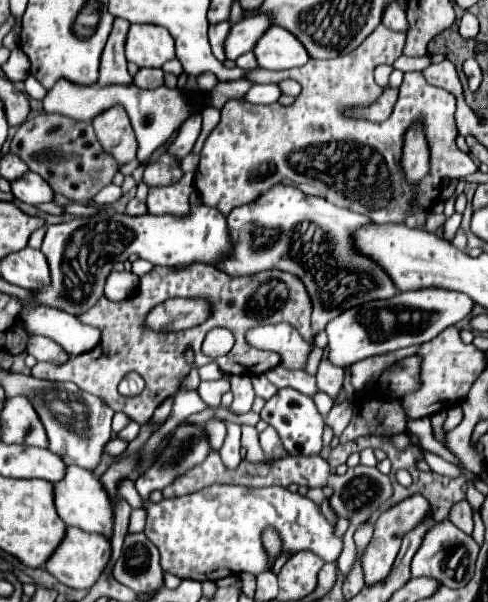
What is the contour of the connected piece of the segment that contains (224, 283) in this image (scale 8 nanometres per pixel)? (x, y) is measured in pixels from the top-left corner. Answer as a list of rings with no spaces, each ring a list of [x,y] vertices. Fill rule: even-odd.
[[[189,265],[181,269],[173,267],[153,267],[135,291],[125,297],[123,301],[109,301],[105,295],[85,313],[77,315],[77,319],[85,325],[91,325],[101,331],[101,341],[87,353],[81,355],[69,355],[69,359],[63,365],[53,363],[37,363],[31,369],[33,377],[47,379],[47,381],[73,381],[81,391],[87,391],[91,395],[101,397],[113,411],[127,413],[133,421],[139,421],[141,425],[151,419],[153,411],[171,397],[173,393],[173,377],[177,373],[189,373],[189,365],[183,359],[183,351],[187,345],[193,345],[197,367],[215,361],[219,369],[227,375],[261,375],[269,369],[275,369],[281,363],[281,355],[275,351],[261,351],[253,349],[245,333],[259,325],[269,323],[289,323],[297,331],[301,331],[301,337],[305,341],[313,339],[309,321],[311,321],[313,303],[311,297],[303,285],[303,281],[287,271],[261,271],[255,275],[243,275],[243,277],[231,277],[221,269],[213,269],[211,265]],[[169,297],[195,297],[205,299],[209,303],[209,317],[191,329],[175,331],[175,333],[149,333],[141,329],[141,321],[145,313],[169,299]],[[213,327],[227,327],[235,335],[235,345],[229,351],[229,359],[211,359],[201,351],[203,337]],[[137,371],[145,379],[145,389],[137,397],[123,397],[117,391],[119,381],[125,373]]]

